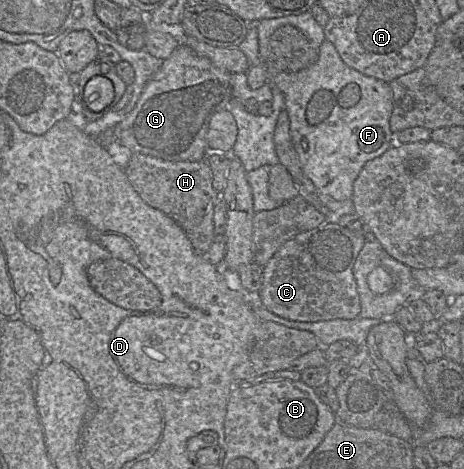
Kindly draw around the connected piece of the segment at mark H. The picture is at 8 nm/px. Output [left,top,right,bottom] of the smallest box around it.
[124,153,221,257]

